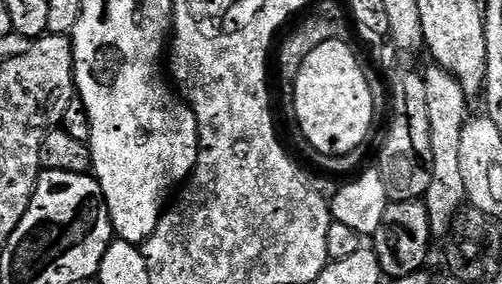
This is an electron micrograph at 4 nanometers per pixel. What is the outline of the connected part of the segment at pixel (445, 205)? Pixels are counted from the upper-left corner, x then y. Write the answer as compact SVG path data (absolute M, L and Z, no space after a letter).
M429 64L422 76L426 83L426 111L430 115L430 149L434 155L434 175L430 175L430 187L423 203L430 215L433 238L444 239L460 210L466 205L466 183L462 179L462 162L458 156L458 139L462 137L464 124L470 120L470 98L462 91L462 83L454 79L438 64Z

